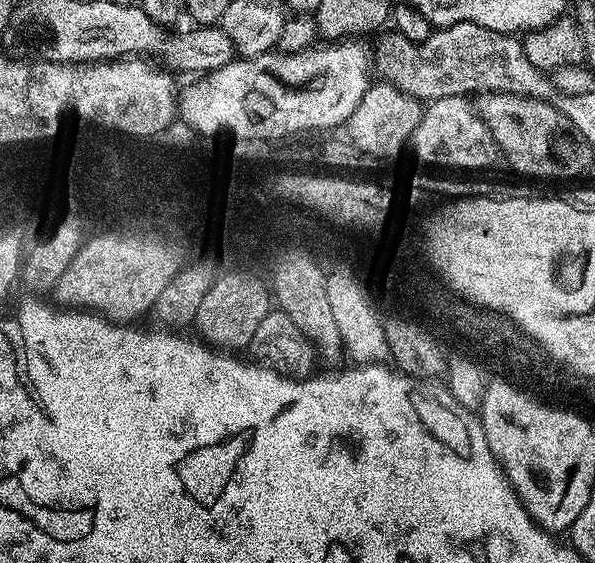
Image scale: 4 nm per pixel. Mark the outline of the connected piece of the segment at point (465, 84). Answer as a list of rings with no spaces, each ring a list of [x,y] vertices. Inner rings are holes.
[[[471,21],[431,31],[429,38],[419,44],[393,30],[382,35],[377,37],[378,45],[372,48],[373,71],[375,73],[378,71],[382,75],[379,77],[385,83],[396,86],[401,92],[419,102],[429,102],[449,96],[469,97],[479,92],[511,92],[521,96],[531,96],[537,100],[555,99],[556,89],[553,79],[543,69],[532,66],[532,62],[528,62],[528,54],[524,54],[522,40],[517,35],[485,29],[484,26],[474,25]]]

